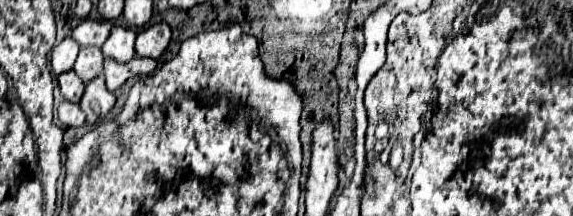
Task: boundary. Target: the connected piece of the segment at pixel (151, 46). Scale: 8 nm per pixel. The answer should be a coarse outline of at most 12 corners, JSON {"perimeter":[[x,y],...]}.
{"perimeter":[[165,22],[139,32],[137,56],[157,60],[169,46]]}

